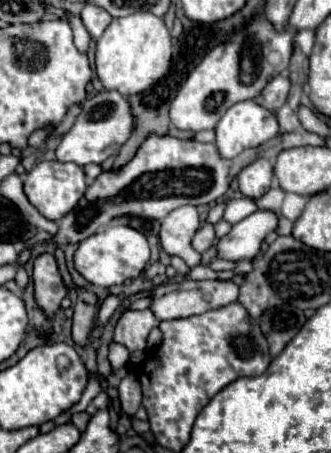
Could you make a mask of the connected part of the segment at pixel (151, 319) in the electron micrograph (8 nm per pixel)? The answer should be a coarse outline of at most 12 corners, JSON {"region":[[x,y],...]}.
{"region":[[125,309],[113,341],[129,349],[129,365],[145,359],[145,341],[159,319]]}

